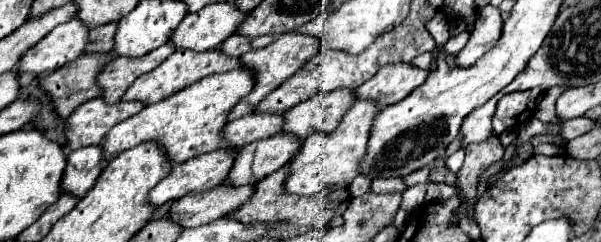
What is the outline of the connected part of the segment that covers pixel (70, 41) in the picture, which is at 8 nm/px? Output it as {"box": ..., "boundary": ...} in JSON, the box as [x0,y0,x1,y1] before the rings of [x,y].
{"box":[16,18,88,76],"boundary":[[[72,18],[66,24],[56,26],[36,46],[32,46],[16,64],[18,74],[32,72],[34,76],[58,70],[66,62],[76,60],[88,44],[88,26]]]}

